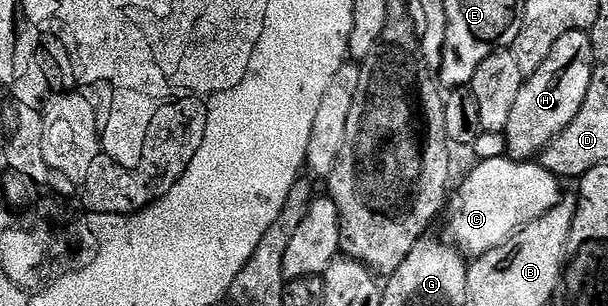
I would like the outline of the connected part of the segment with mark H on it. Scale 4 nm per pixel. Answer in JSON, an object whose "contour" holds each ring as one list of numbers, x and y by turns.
{"contour":[[568,30,557,35,546,58,538,64,535,71,521,81,520,90,514,96,508,123,502,135,508,141,507,153,517,160,532,160,547,146,553,135,562,130,574,118,582,100,586,96,590,76,592,75,592,44,589,35,582,30]]}

